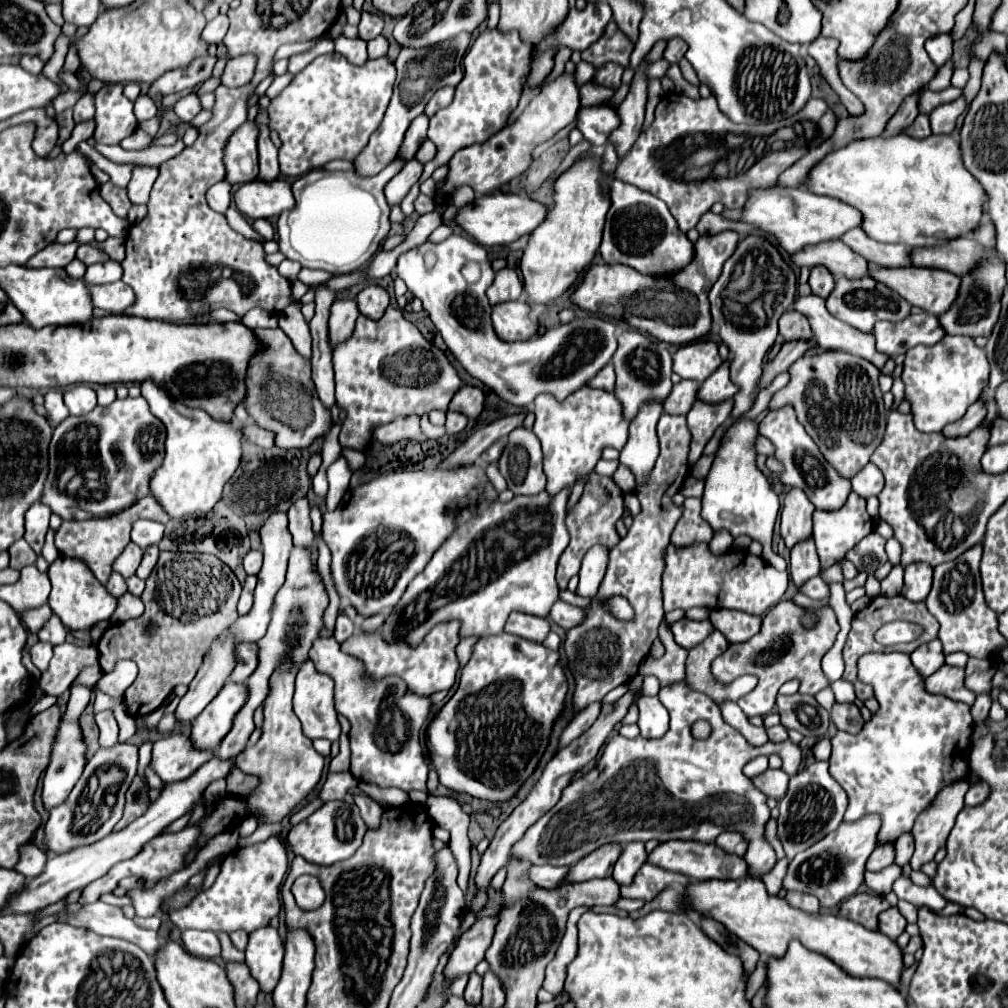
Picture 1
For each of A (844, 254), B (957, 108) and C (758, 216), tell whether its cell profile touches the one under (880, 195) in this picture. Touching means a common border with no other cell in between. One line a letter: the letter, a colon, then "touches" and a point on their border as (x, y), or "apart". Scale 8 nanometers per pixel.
A: apart
B: touches (942, 134)
C: touches (840, 201)

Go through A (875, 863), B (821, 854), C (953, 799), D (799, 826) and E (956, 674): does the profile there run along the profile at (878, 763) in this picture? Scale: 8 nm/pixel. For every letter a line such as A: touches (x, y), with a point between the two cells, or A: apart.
A: touches (884, 844)
B: touches (866, 816)
C: touches (935, 800)
D: touches (841, 786)
E: touches (944, 695)

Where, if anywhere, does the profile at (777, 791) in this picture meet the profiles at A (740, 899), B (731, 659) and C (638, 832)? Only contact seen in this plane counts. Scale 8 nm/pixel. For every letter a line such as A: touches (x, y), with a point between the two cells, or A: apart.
A: apart
B: apart
C: touches (757, 789)

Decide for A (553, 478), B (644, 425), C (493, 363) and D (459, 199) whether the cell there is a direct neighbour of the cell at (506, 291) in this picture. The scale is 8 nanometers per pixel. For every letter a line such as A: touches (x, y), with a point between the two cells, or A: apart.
A: apart
B: apart
C: touches (488, 288)
D: apart

